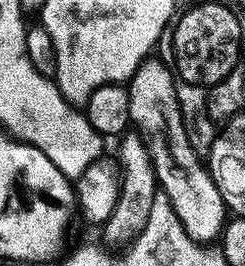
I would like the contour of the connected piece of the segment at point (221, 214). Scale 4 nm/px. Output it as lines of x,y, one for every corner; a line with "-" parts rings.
148,58
132,74
127,89
127,115
134,131
143,137
155,167
155,178
177,214
181,226
196,242
220,239
223,225
229,219
229,209
224,204
213,182
208,165
201,161
201,154
193,150
189,134
183,125
181,106
173,74
159,58

